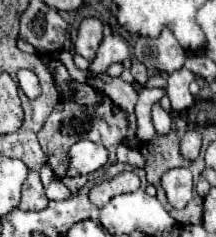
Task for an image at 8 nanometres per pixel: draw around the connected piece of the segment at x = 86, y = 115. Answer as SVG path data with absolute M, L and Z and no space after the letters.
M109 96L103 98L103 102L95 104L95 106L83 106L77 102L59 102L53 108L51 116L47 118L43 130L39 132L39 144L41 144L41 148L45 148L45 154L49 158L49 166L55 172L55 176L59 176L63 180L63 184L75 192L91 178L79 178L79 182L77 182L77 178L65 176L69 170L69 154L67 154L69 148L77 140L93 140L97 144L103 144L109 152L109 162L115 162L115 148L119 146L119 142L127 134L127 128L129 128L127 112L121 106L117 106L115 102L111 102Z

